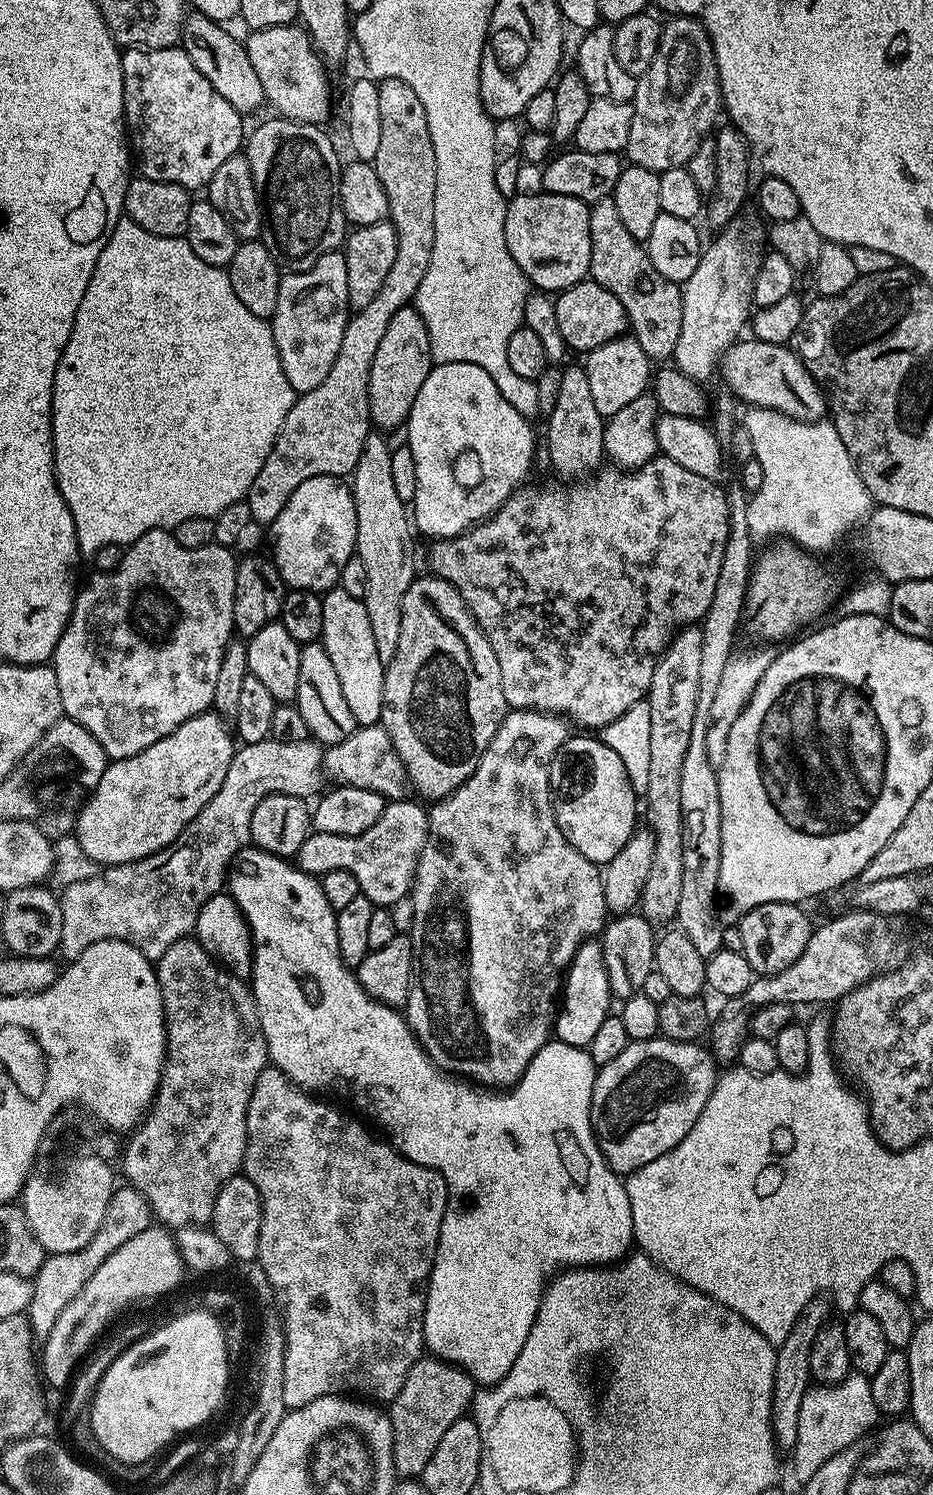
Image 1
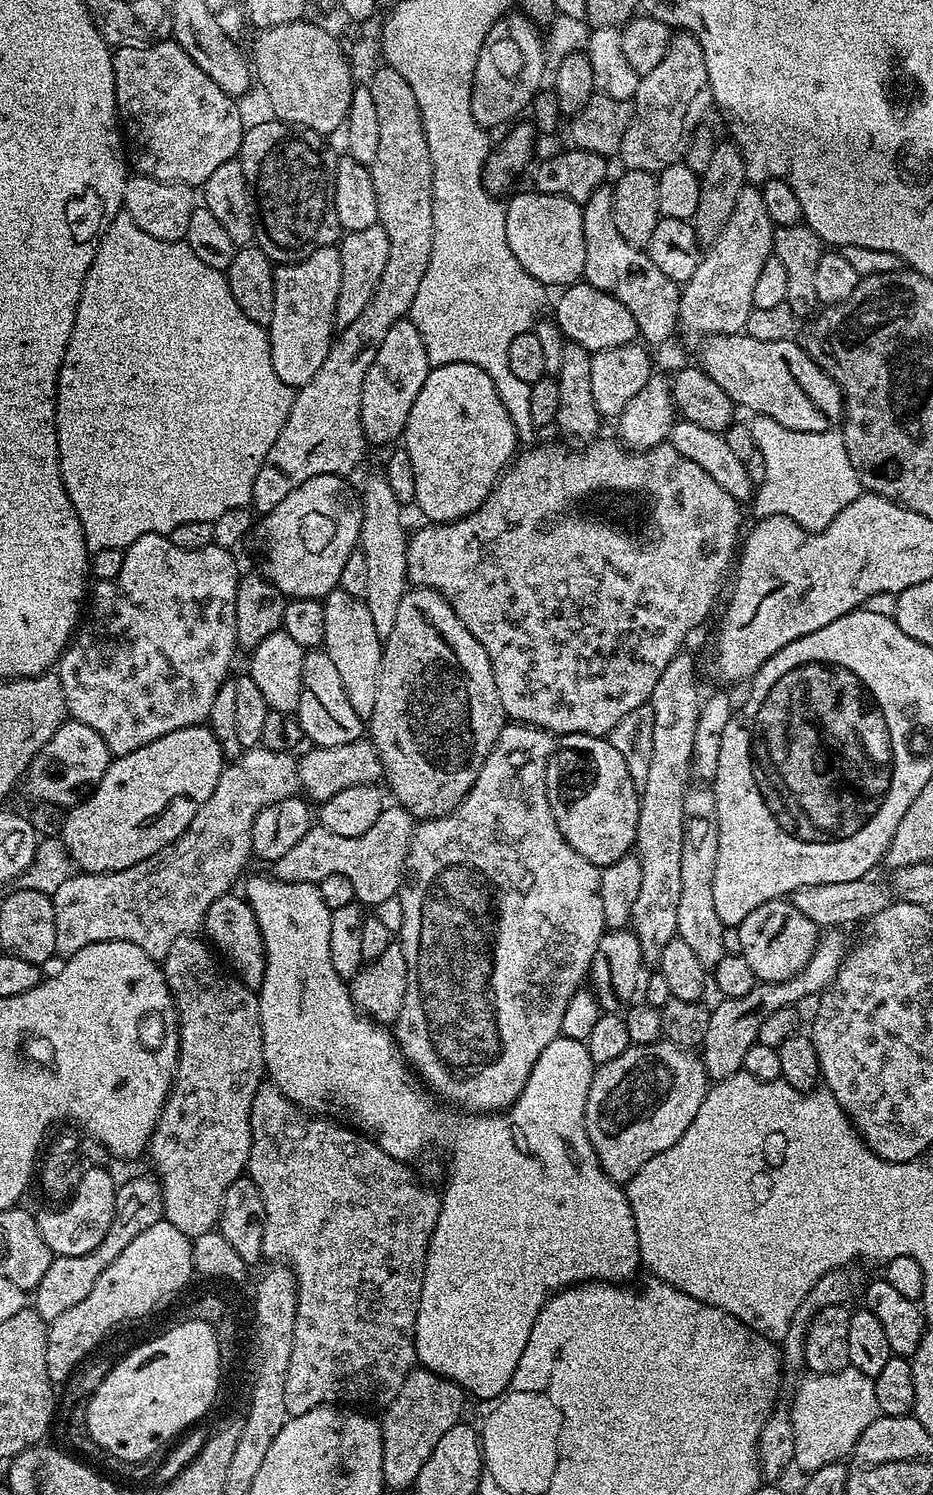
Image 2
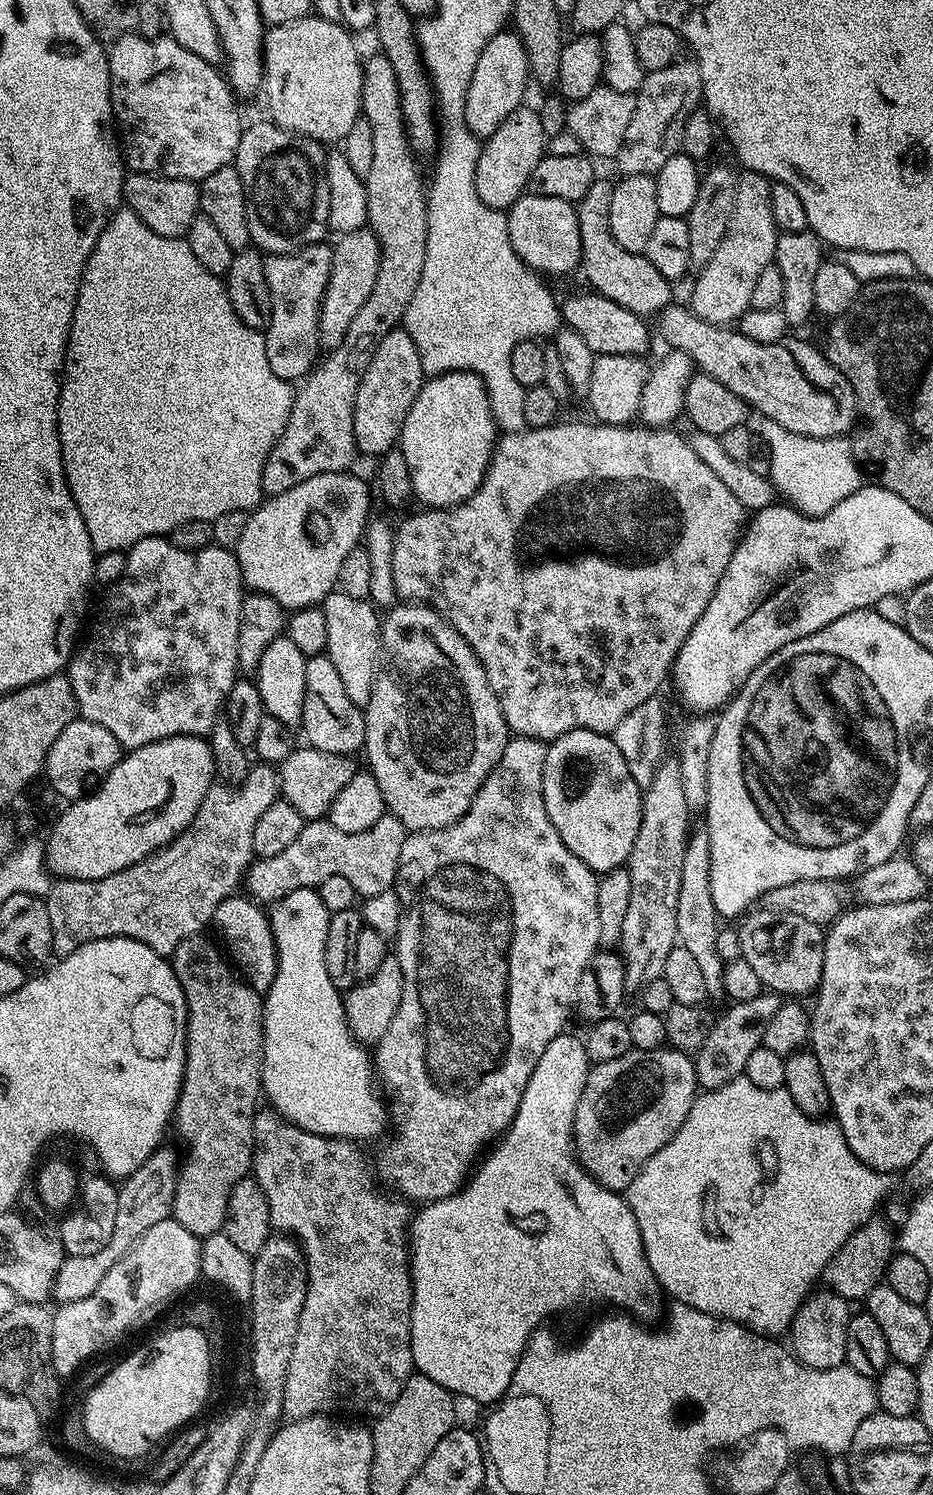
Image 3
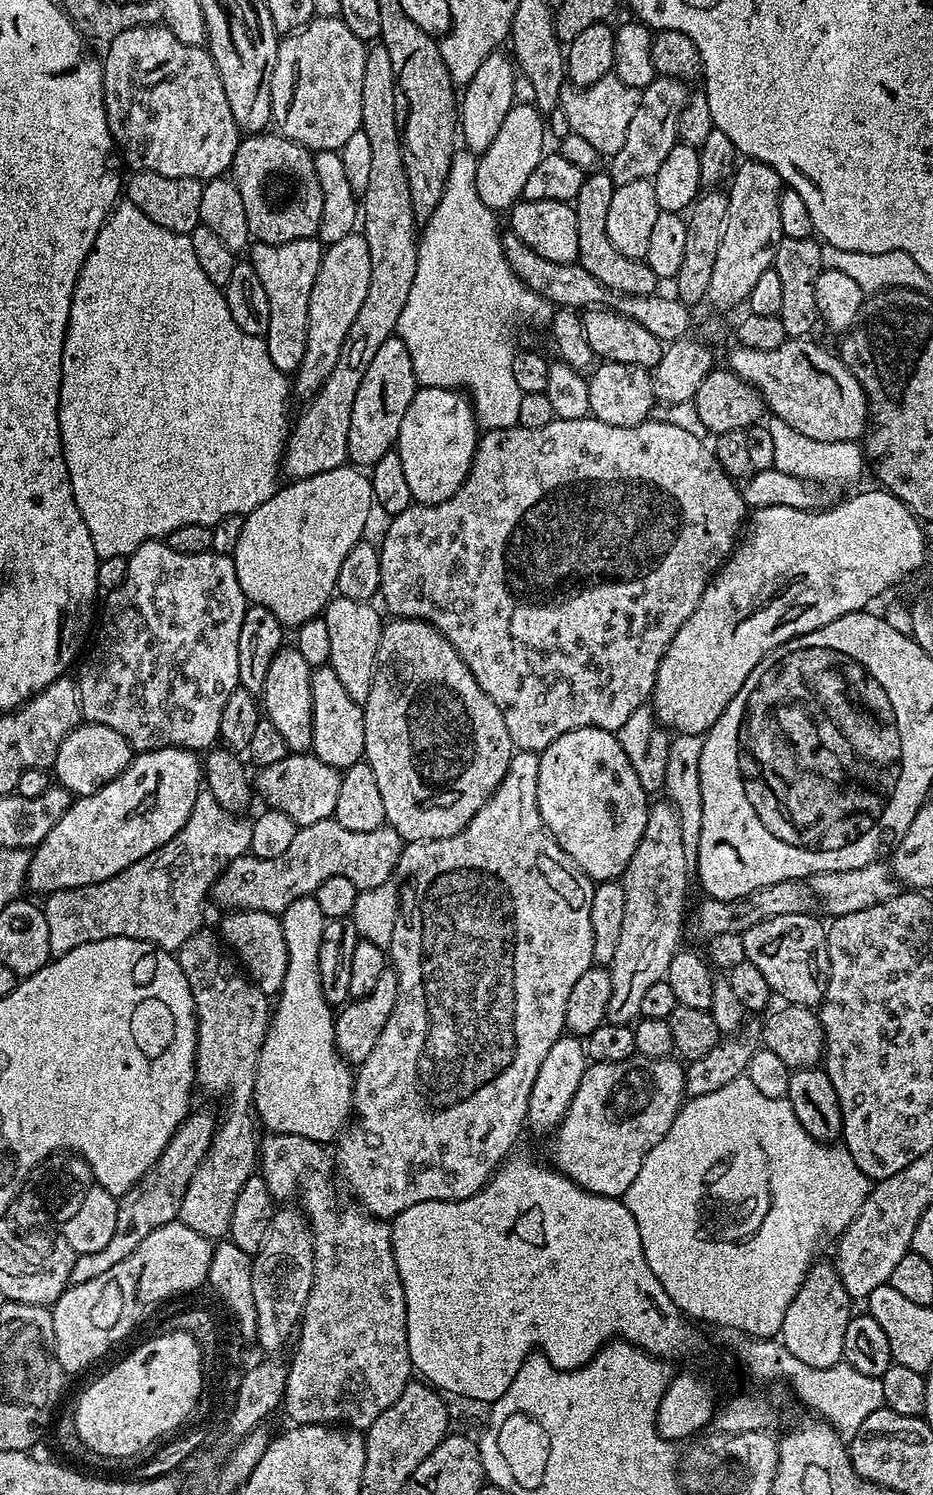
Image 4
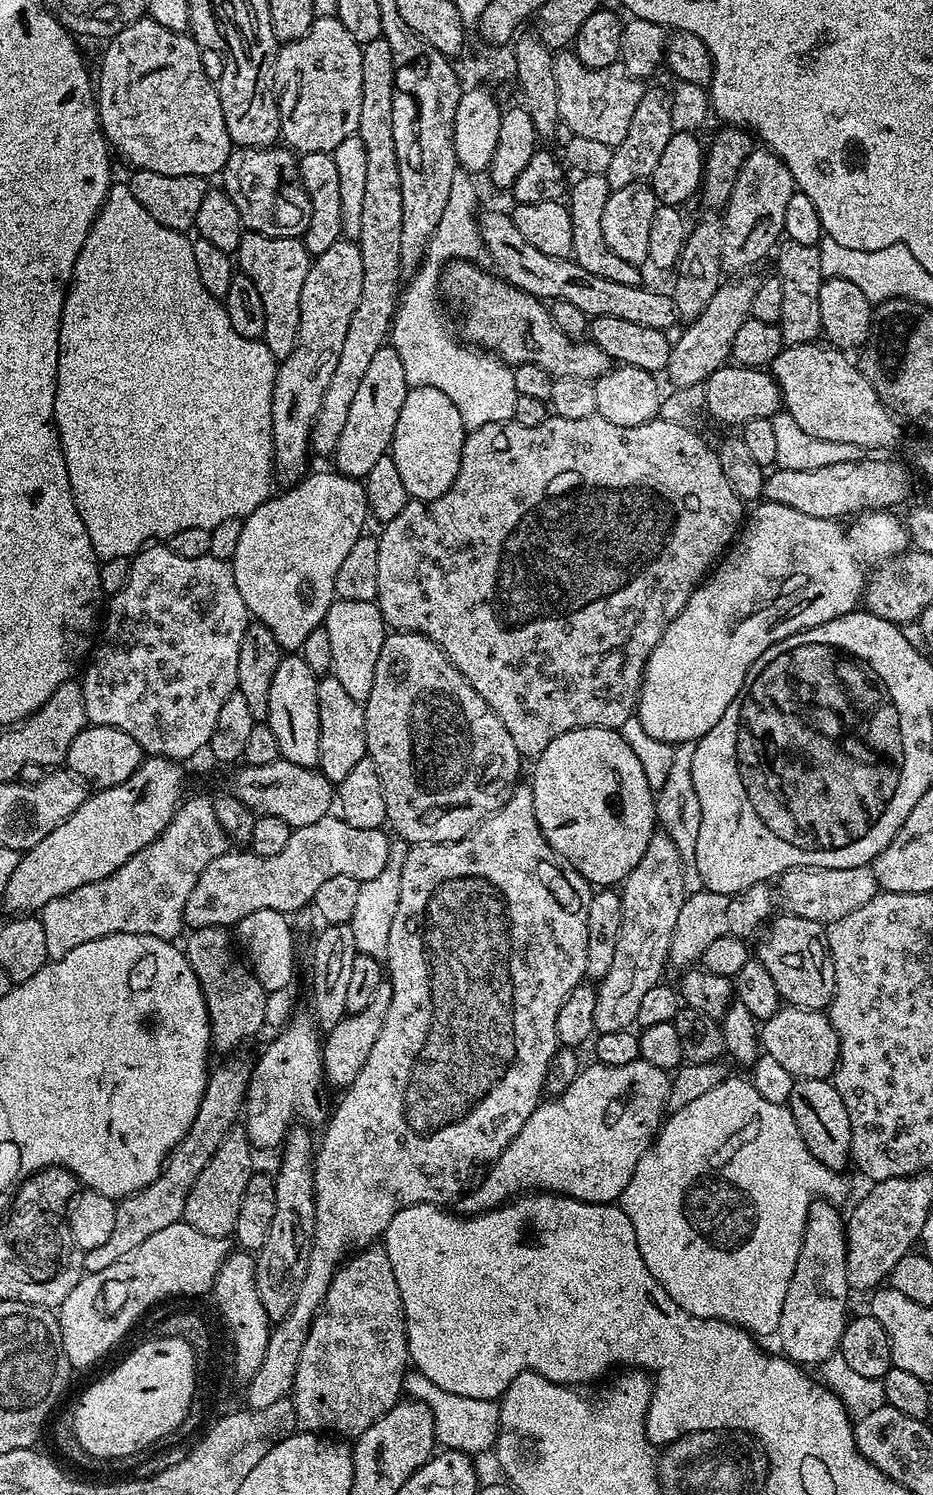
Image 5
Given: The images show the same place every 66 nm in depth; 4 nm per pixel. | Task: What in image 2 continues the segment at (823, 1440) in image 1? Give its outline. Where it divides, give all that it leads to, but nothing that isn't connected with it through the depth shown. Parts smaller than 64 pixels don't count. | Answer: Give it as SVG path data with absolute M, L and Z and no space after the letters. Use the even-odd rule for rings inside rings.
M849 1366L837 1372L817 1372L807 1378L800 1384L800 1400L790 1404L790 1415L794 1426L793 1465L804 1474L811 1474L822 1466L839 1464L851 1457L862 1430L881 1415L881 1410L874 1395L874 1379L862 1374L862 1370Z

